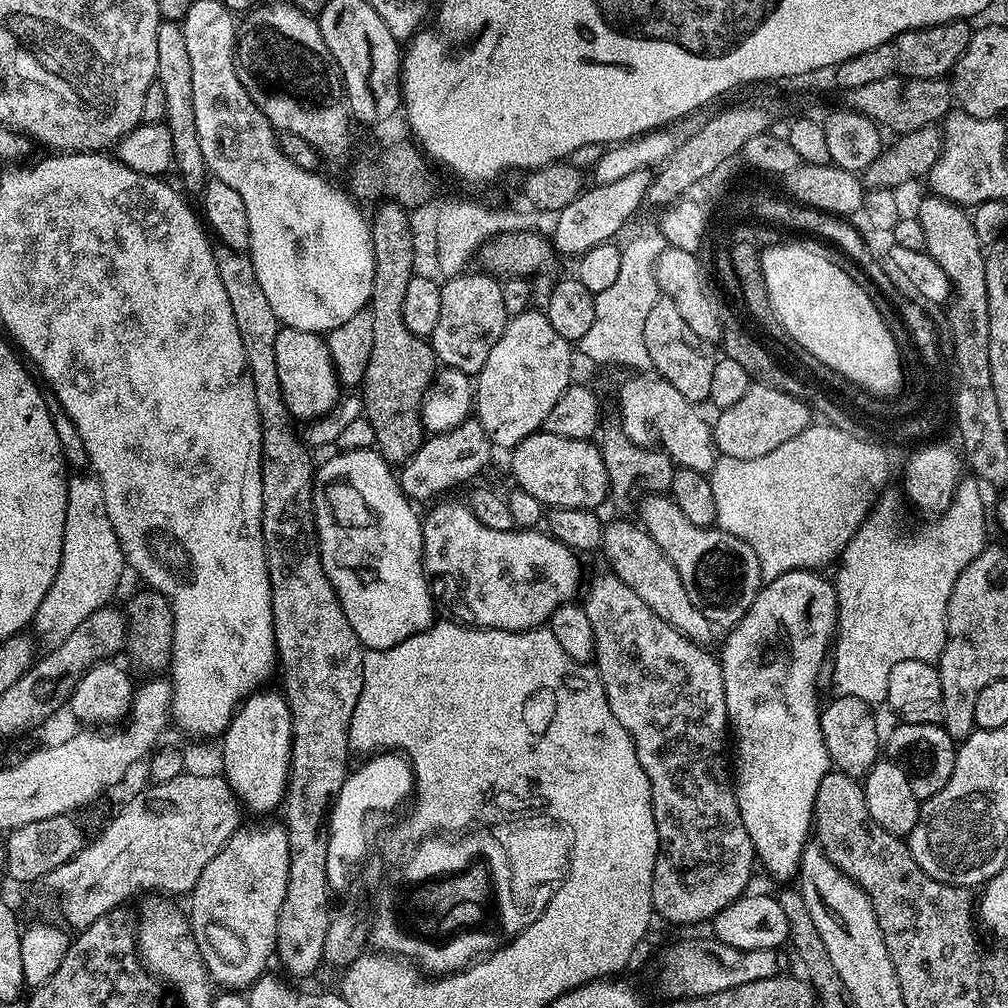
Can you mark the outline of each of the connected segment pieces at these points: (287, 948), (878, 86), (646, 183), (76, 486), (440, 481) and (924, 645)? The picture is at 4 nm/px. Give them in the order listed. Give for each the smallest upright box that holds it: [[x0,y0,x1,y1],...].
[[215,246,366,976],[846,74,954,134],[550,170,653,258],[34,474,126,642],[399,419,494,502],[832,478,988,705]]

